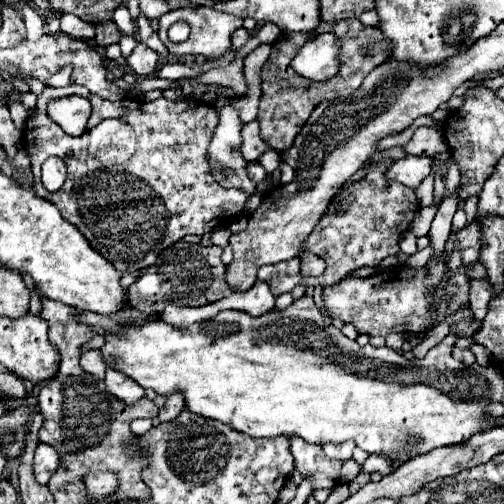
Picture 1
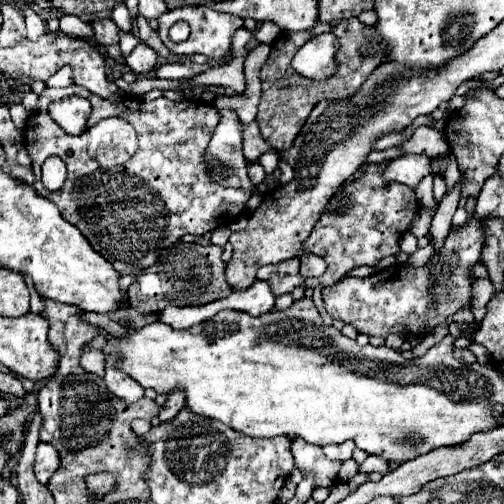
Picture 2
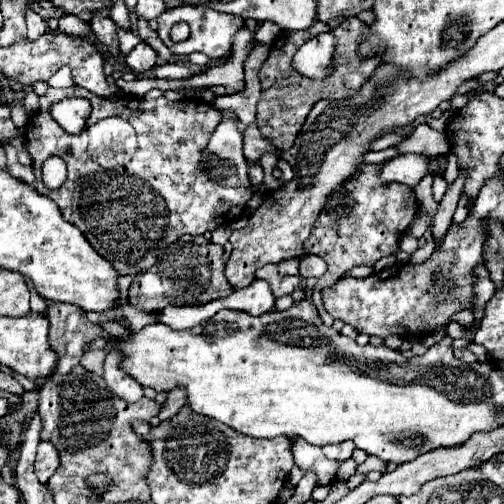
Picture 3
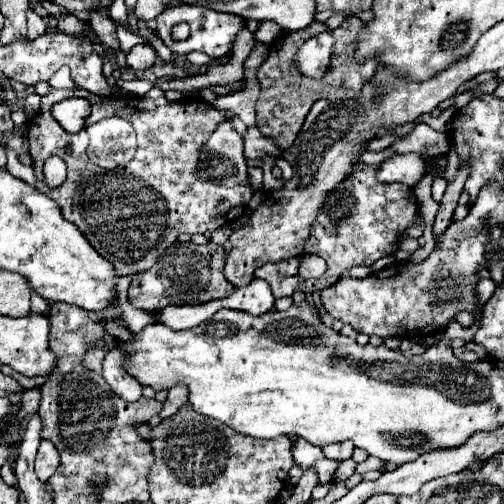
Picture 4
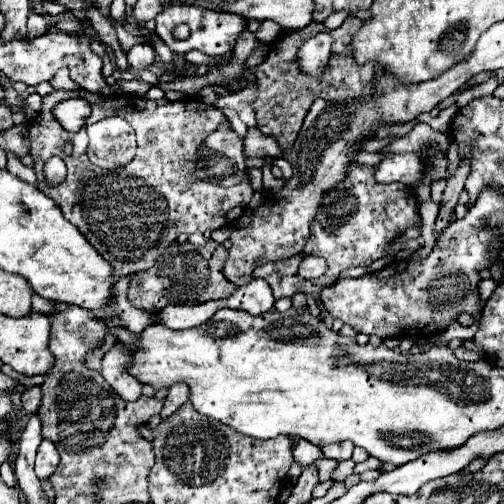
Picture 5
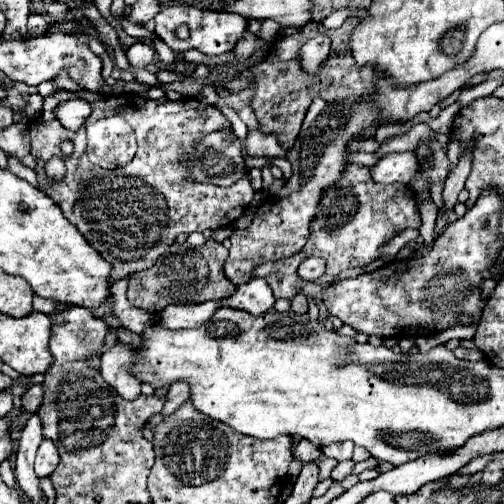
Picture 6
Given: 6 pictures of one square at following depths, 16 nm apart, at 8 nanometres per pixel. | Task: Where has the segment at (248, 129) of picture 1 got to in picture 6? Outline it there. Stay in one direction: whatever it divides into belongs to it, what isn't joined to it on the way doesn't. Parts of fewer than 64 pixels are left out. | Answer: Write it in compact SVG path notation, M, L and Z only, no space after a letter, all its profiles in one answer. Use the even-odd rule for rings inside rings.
M248 130L246 136L246 152L248 156L264 156L264 158L284 158L286 150L280 148L274 134L264 134L260 130Z

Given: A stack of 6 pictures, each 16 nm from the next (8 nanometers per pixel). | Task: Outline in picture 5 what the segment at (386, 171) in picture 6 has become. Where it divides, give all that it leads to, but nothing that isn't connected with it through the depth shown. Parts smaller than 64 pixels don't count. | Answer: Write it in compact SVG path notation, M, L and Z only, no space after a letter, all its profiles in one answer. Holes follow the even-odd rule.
M392 154L384 158L376 168L376 180L390 184L390 182L402 182L406 186L412 186L420 180L424 172L422 158L418 154Z

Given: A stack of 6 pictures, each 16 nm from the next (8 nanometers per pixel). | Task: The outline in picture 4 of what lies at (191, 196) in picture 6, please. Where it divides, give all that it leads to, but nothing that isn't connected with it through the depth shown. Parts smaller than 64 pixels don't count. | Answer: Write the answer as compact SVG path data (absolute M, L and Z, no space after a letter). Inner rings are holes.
M50 88L50 92L40 98L40 112L26 126L28 152L34 160L34 172L38 178L36 190L60 206L62 216L78 226L94 250L114 266L118 276L138 274L152 268L158 256L172 242L176 242L180 234L204 234L206 230L212 232L242 216L248 200L252 198L252 188L218 186L216 182L201 177L198 168L200 150L208 136L224 120L220 110L194 98L170 102L162 96L158 98L158 104L144 98L144 106L140 106L142 100L138 100L138 104L126 104L126 100L114 102L114 114L124 116L134 126L138 134L138 150L126 166L104 170L86 156L86 130L68 134L50 114L50 108L56 102L72 96L94 102L92 122L104 118L106 108L112 108L110 100L106 98L100 98L102 106L96 106L96 96L84 88ZM68 146L72 148L70 154L66 154ZM50 156L60 156L68 166L66 182L54 190L42 182L42 164Z

